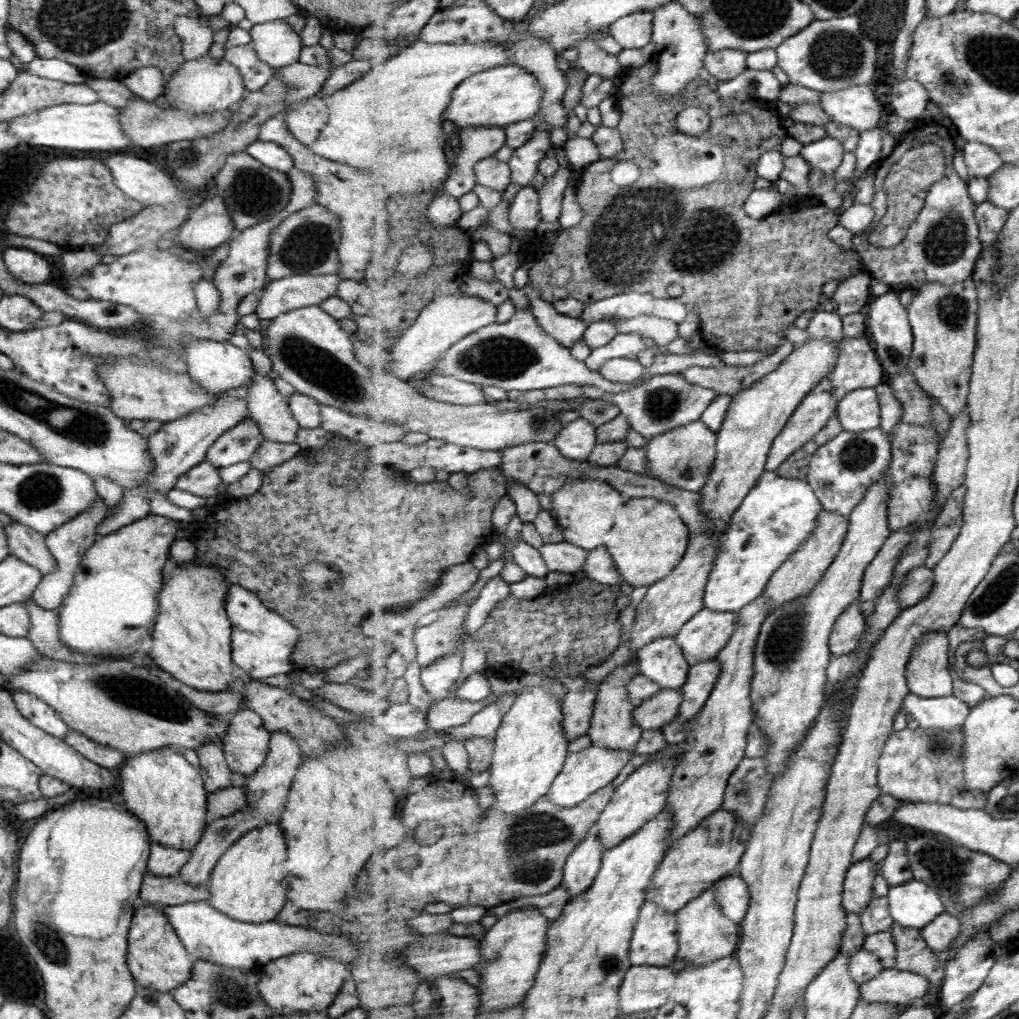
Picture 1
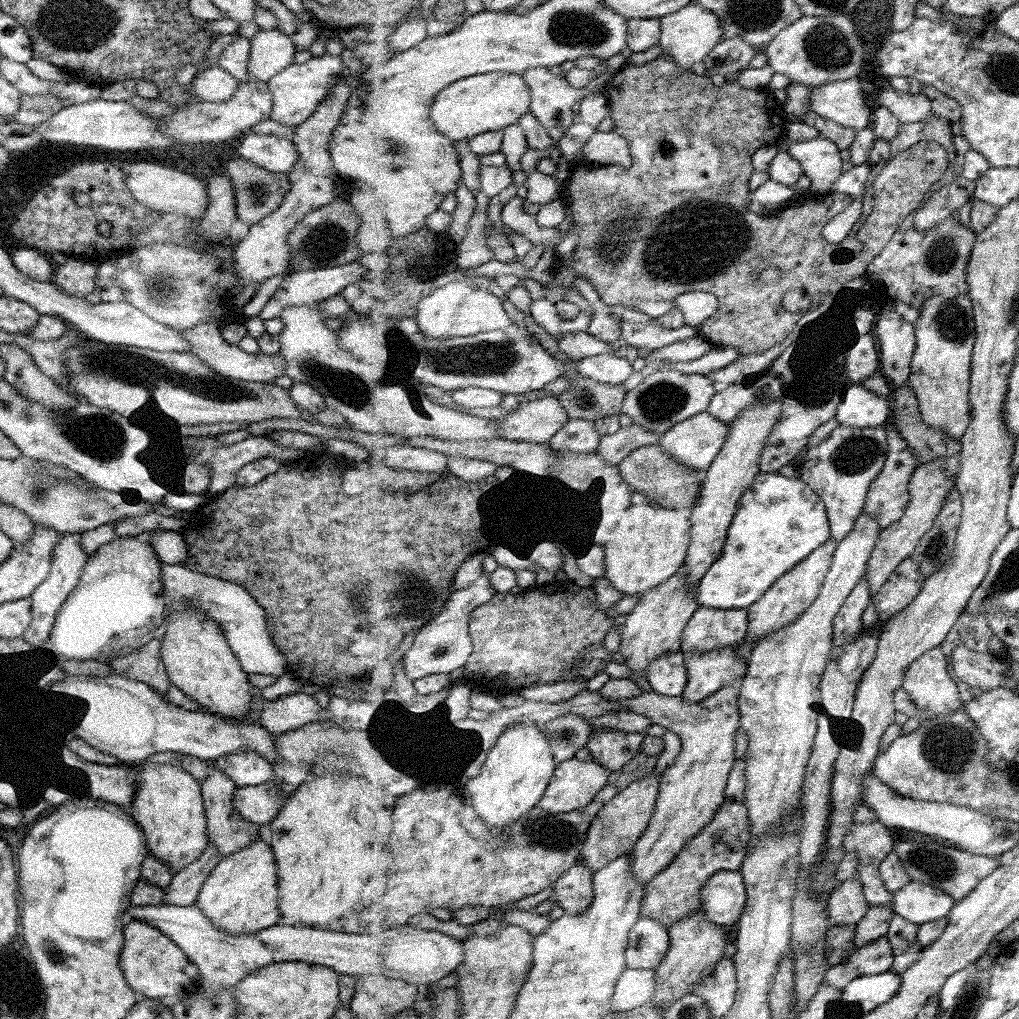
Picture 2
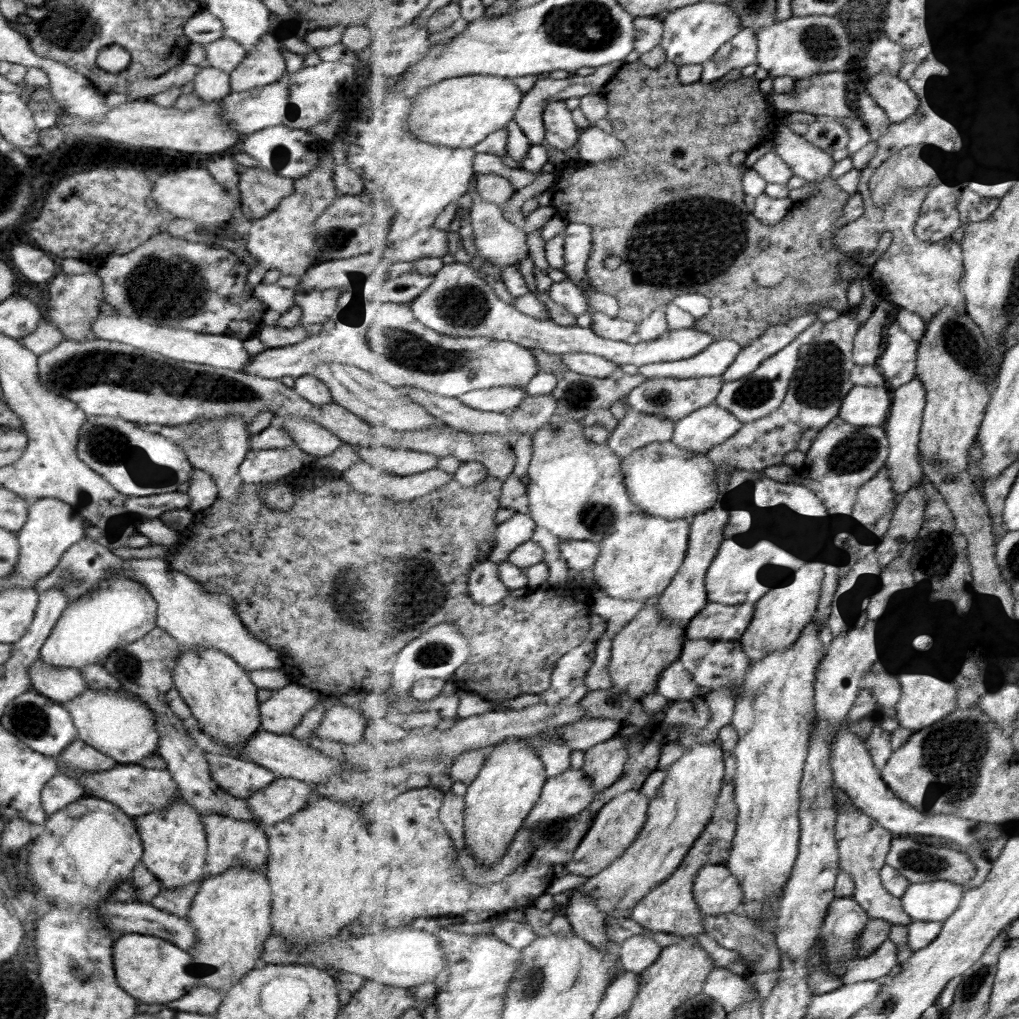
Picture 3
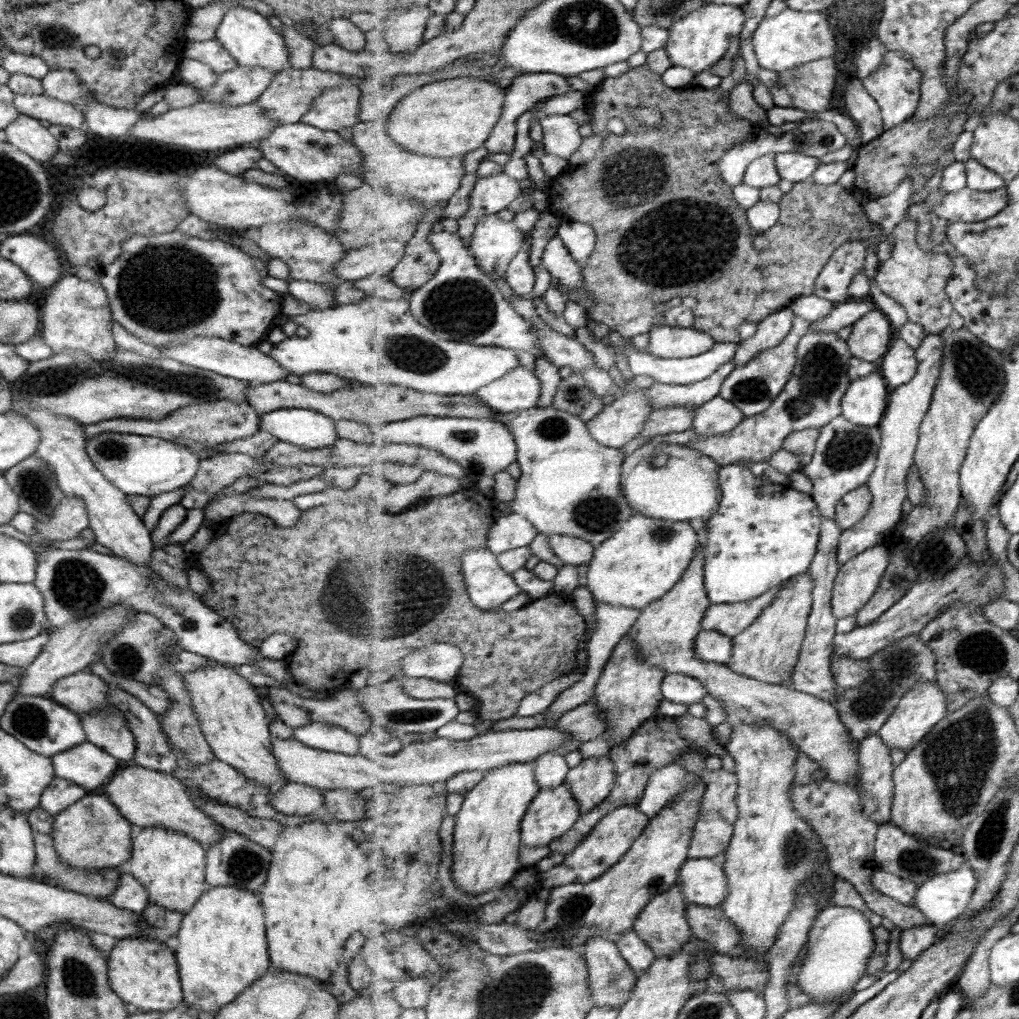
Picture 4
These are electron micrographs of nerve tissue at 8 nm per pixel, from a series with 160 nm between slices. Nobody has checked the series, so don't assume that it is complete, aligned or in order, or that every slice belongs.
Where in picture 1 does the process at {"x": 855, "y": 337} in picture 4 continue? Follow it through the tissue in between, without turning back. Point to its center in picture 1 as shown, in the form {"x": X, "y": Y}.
{"x": 859, "y": 367}

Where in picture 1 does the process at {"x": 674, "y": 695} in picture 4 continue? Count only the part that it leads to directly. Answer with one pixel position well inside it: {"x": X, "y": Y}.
{"x": 662, "y": 660}

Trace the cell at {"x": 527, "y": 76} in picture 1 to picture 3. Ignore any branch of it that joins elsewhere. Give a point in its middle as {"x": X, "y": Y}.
{"x": 460, "y": 113}

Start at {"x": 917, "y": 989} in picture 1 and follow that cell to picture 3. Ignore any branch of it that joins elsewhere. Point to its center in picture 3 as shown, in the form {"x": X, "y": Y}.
{"x": 844, "y": 1003}

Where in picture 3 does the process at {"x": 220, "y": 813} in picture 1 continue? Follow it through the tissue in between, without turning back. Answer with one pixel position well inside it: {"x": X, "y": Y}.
{"x": 281, "y": 798}

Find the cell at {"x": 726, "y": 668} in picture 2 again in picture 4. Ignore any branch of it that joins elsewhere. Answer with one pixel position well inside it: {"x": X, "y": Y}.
{"x": 711, "y": 646}

